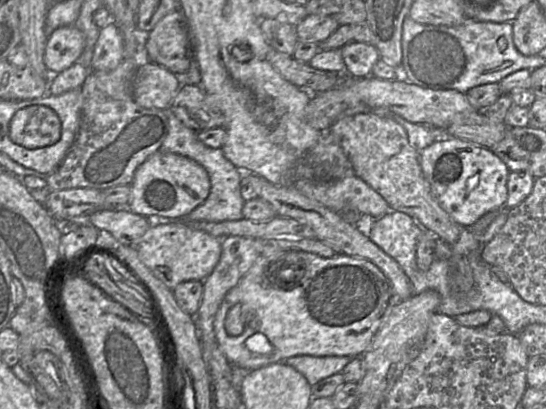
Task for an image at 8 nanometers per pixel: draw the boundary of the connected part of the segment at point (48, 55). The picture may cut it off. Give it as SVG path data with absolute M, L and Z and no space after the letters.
M74 24L57 28L45 45L43 61L48 73L59 74L78 62L84 47L84 35Z

